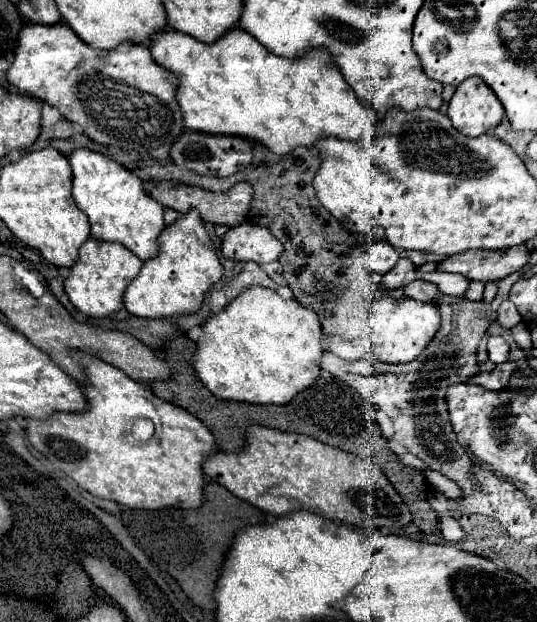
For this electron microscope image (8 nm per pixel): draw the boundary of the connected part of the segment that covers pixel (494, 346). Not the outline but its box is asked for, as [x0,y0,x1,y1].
[487,336,509,364]

